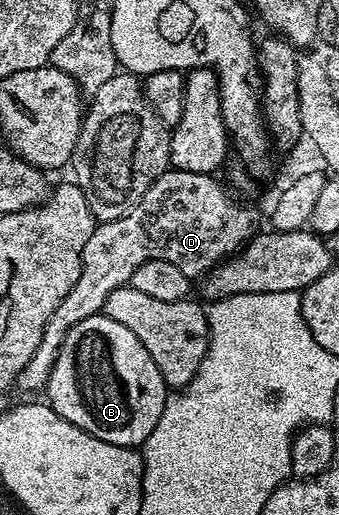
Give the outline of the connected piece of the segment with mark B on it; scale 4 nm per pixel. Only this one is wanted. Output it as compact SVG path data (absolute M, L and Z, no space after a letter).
M96 315L89 319L81 319L77 327L65 335L61 343L61 351L53 363L53 371L47 380L45 390L46 404L50 405L61 419L69 419L73 427L81 427L89 435L97 439L105 439L105 443L113 443L121 447L134 449L142 446L145 439L157 427L157 419L161 419L161 411L165 411L169 386L161 375L157 363L153 363L153 355L141 347L141 339L114 319Z

